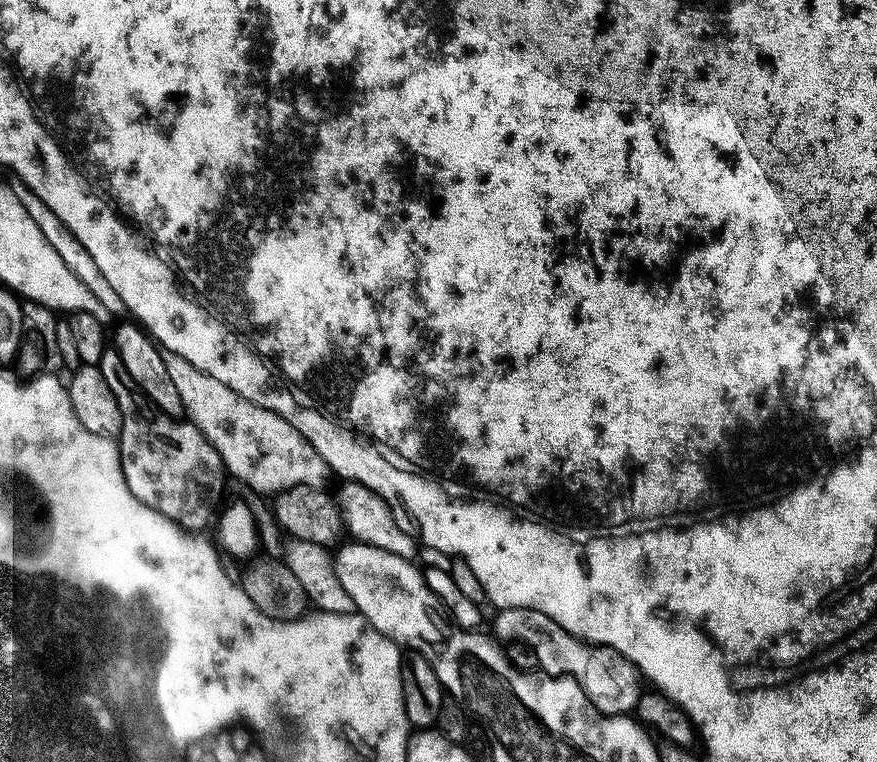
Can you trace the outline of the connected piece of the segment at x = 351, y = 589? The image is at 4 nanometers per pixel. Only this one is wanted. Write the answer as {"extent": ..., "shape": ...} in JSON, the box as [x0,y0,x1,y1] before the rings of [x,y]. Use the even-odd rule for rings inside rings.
{"extent":[335,542,462,689],"shape":[[[351,542],[340,553],[335,553],[336,573],[346,586],[346,592],[354,602],[356,612],[377,628],[384,636],[399,642],[405,649],[418,652],[428,659],[430,666],[438,674],[445,689],[459,685],[462,680],[462,668],[458,663],[455,647],[444,644],[444,632],[432,621],[428,613],[428,603],[434,597],[424,585],[424,573],[413,561],[389,550],[378,549],[374,545]],[[457,656],[457,660],[456,660]]]}

